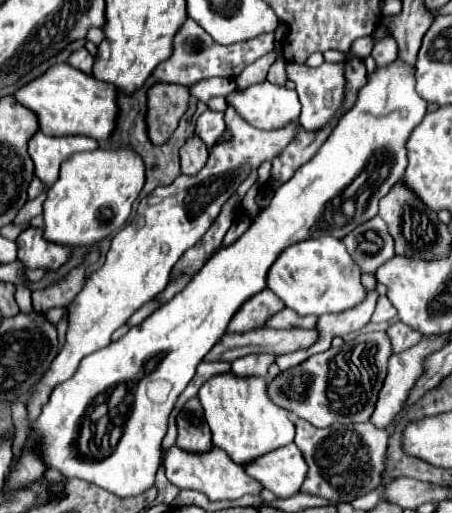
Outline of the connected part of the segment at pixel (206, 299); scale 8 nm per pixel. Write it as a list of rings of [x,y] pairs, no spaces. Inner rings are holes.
[[[394,59],[390,65],[376,67],[374,73],[368,73],[366,85],[358,91],[354,107],[340,117],[318,153],[302,165],[290,181],[276,189],[270,205],[260,211],[250,229],[236,243],[212,255],[182,293],[152,313],[142,325],[132,327],[118,341],[112,341],[108,347],[84,357],[74,377],[56,385],[40,417],[32,423],[30,435],[30,439],[40,443],[40,455],[48,469],[62,471],[66,479],[76,477],[94,483],[118,497],[136,497],[154,487],[156,471],[162,465],[160,445],[166,433],[168,415],[178,395],[194,377],[204,355],[222,337],[222,333],[226,333],[232,315],[244,301],[266,287],[266,273],[278,253],[308,237],[330,235],[342,239],[364,221],[376,217],[378,201],[404,177],[408,165],[406,141],[412,129],[426,115],[428,105],[414,91],[414,85],[414,67],[402,59]]]

